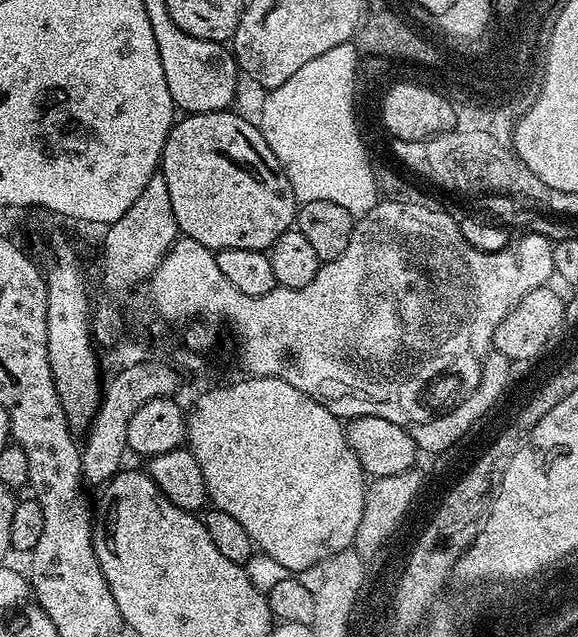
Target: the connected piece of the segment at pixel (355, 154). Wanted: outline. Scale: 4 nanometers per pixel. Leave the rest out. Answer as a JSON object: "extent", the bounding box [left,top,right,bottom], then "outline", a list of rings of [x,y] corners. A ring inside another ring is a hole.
{"extent":[258,42,378,217],"outline":[[[355,42],[334,45],[334,49],[326,49],[322,57],[314,57],[314,61],[306,61],[298,73],[290,77],[282,85],[271,88],[264,99],[264,108],[260,111],[258,126],[266,137],[266,145],[274,149],[274,157],[282,165],[290,185],[294,189],[297,204],[308,201],[330,201],[342,205],[354,217],[365,215],[378,201],[376,190],[376,173],[374,163],[368,160],[368,151],[360,140],[360,131],[356,128],[356,115],[352,112],[352,97],[357,89],[351,84],[356,80],[358,48]]]}

